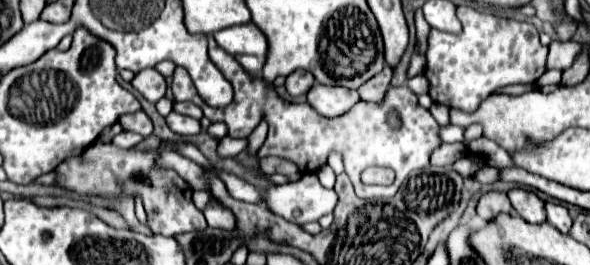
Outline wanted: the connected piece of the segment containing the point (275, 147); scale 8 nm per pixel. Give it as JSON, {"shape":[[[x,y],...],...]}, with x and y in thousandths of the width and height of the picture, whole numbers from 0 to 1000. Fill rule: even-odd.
{"shape":[[[353,132],[353,208],[356,208],[359,238],[376,268],[376,283],[390,313],[397,306],[393,396],[386,396],[380,411],[353,404],[339,374],[332,328],[325,321],[325,298],[319,291],[319,275],[308,253],[302,253],[295,268],[295,298],[292,298],[292,351],[295,351],[298,381],[322,381],[322,389],[336,396],[359,464],[363,457],[383,464],[390,517],[420,517],[434,487],[441,449],[447,442],[454,457],[454,517],[437,570],[437,600],[454,592],[454,585],[492,600],[508,630],[508,653],[539,645],[553,615],[553,592],[559,570],[566,570],[566,562],[576,570],[583,585],[586,653],[590,653],[590,668],[603,713],[603,736],[610,751],[661,751],[661,743],[668,743],[675,706],[685,691],[685,675],[702,638],[722,630],[729,608],[732,562],[739,562],[746,547],[746,525],[742,525],[746,472],[739,472],[739,449],[732,442],[732,426],[725,411],[708,396],[708,366],[692,328],[658,336],[658,358],[651,366],[651,381],[644,396],[610,381],[586,434],[569,442],[569,449],[553,449],[553,442],[539,434],[522,389],[478,381],[461,328],[458,336],[451,328],[451,313],[444,298],[424,306],[420,275],[407,253],[407,238],[400,238],[400,223],[393,208],[386,208],[380,185],[373,185],[359,132]],[[664,419],[678,442],[675,479],[661,472],[661,457],[658,457],[658,434]],[[620,630],[664,630],[671,645],[671,675],[658,706],[617,698],[610,683],[610,660]]]}

